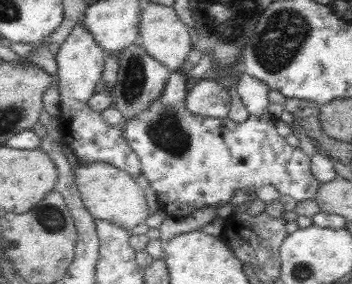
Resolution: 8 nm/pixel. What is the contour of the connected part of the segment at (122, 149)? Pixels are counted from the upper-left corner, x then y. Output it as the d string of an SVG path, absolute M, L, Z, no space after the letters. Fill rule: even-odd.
M83 22L77 23L73 32L60 45L56 53L59 65L56 82L60 94L60 115L57 126L63 145L72 148L83 164L97 161L111 163L137 178L142 174L143 164L139 155L127 142L124 127L111 126L105 122L102 113L90 107L91 97L95 95L95 86L102 81L107 55L106 50L99 45L95 35L83 25Z

